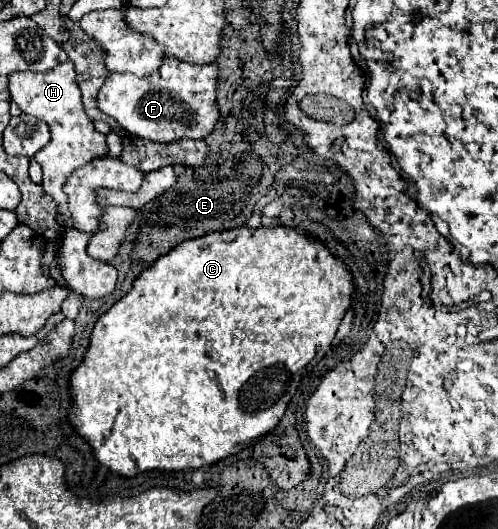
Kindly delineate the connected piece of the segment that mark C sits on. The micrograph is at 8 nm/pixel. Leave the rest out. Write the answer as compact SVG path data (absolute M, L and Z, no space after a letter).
M244 225L228 231L214 231L198 239L188 239L166 255L158 257L152 267L142 271L132 283L132 289L96 321L88 351L68 379L68 391L72 397L68 423L72 423L74 431L94 449L96 461L120 477L136 477L138 473L146 471L200 469L214 465L228 455L236 455L276 427L276 419L280 421L284 415L300 379L306 375L308 364L320 351L322 359L330 350L338 325L350 307L352 291L352 275L342 265L342 261L336 259L324 245L304 235L300 229L258 227L250 231Z

